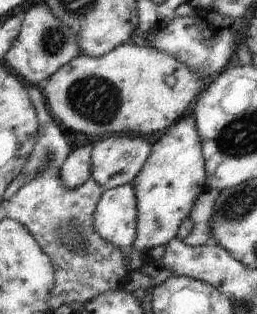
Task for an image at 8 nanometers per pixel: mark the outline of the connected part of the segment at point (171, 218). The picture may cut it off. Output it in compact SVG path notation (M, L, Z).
M190 113L153 138L152 146L151 156L131 184L137 200L137 236L132 247L144 257L149 250L166 246L177 237L179 226L190 216L197 198L207 190L201 140Z

